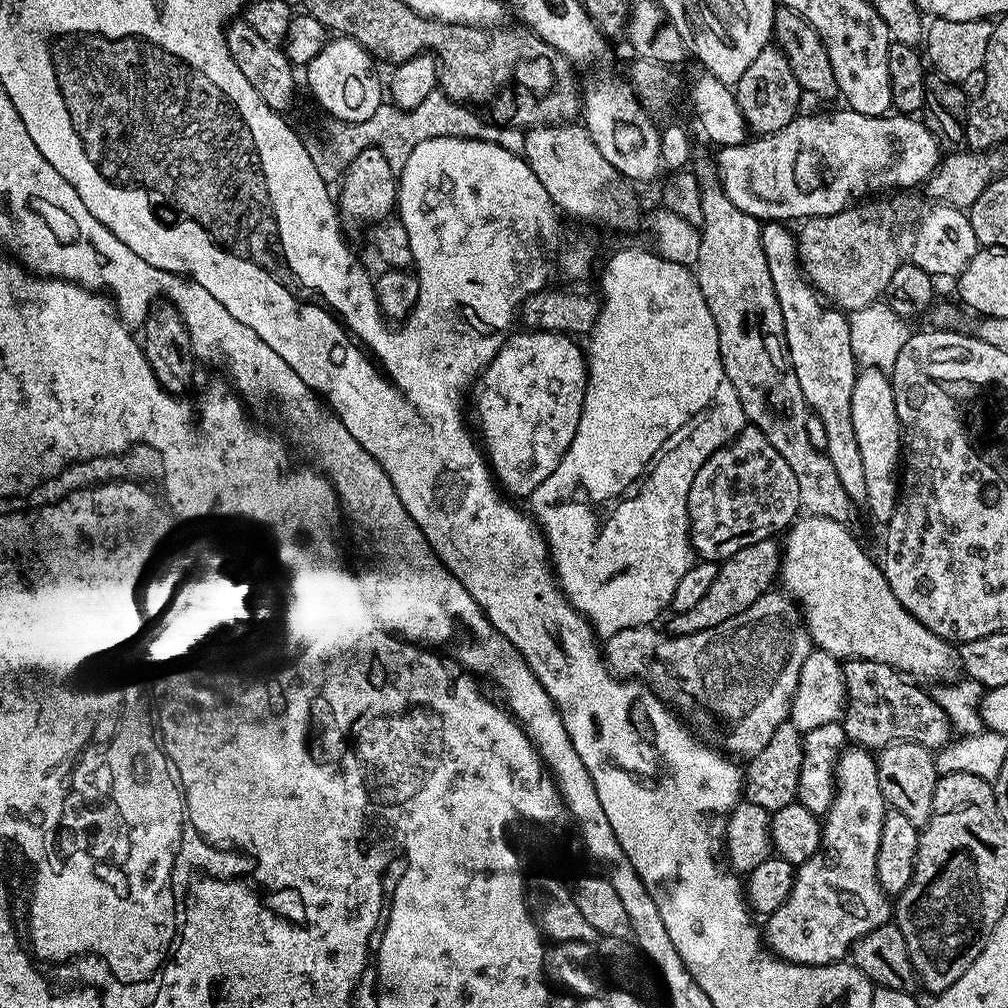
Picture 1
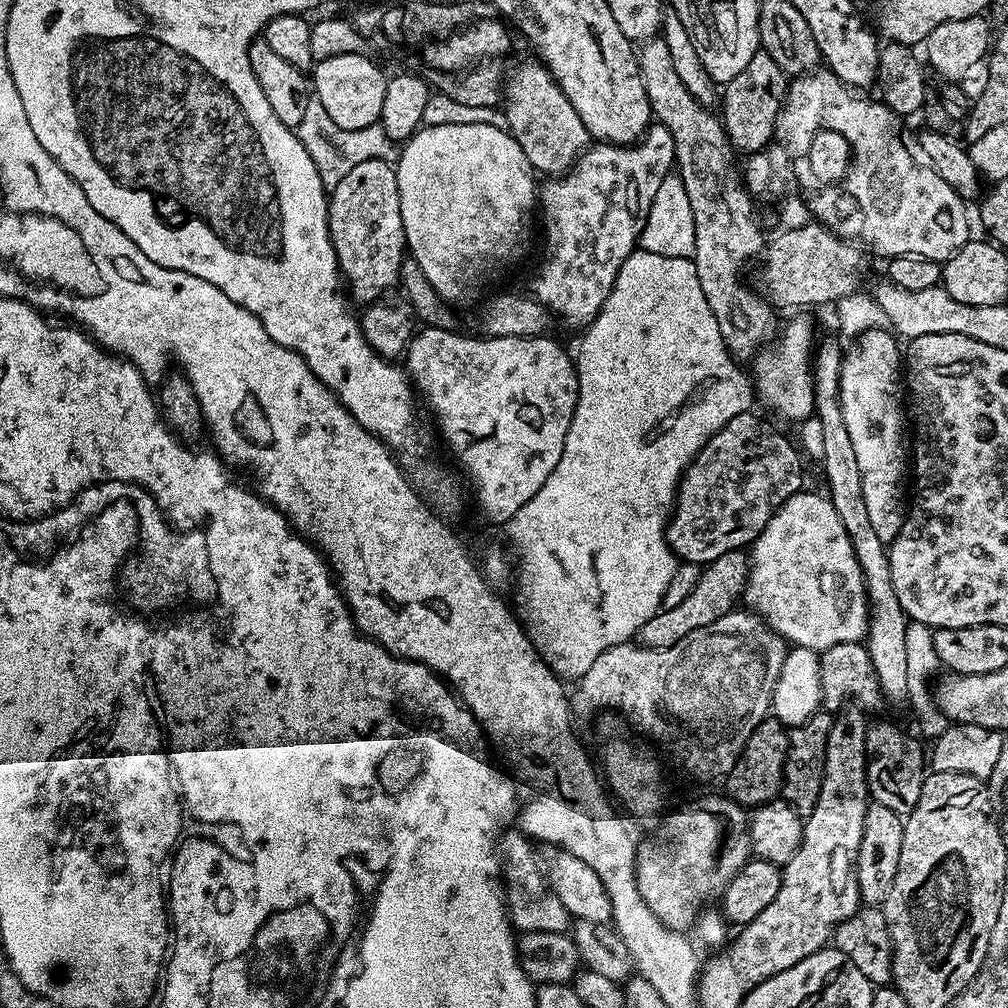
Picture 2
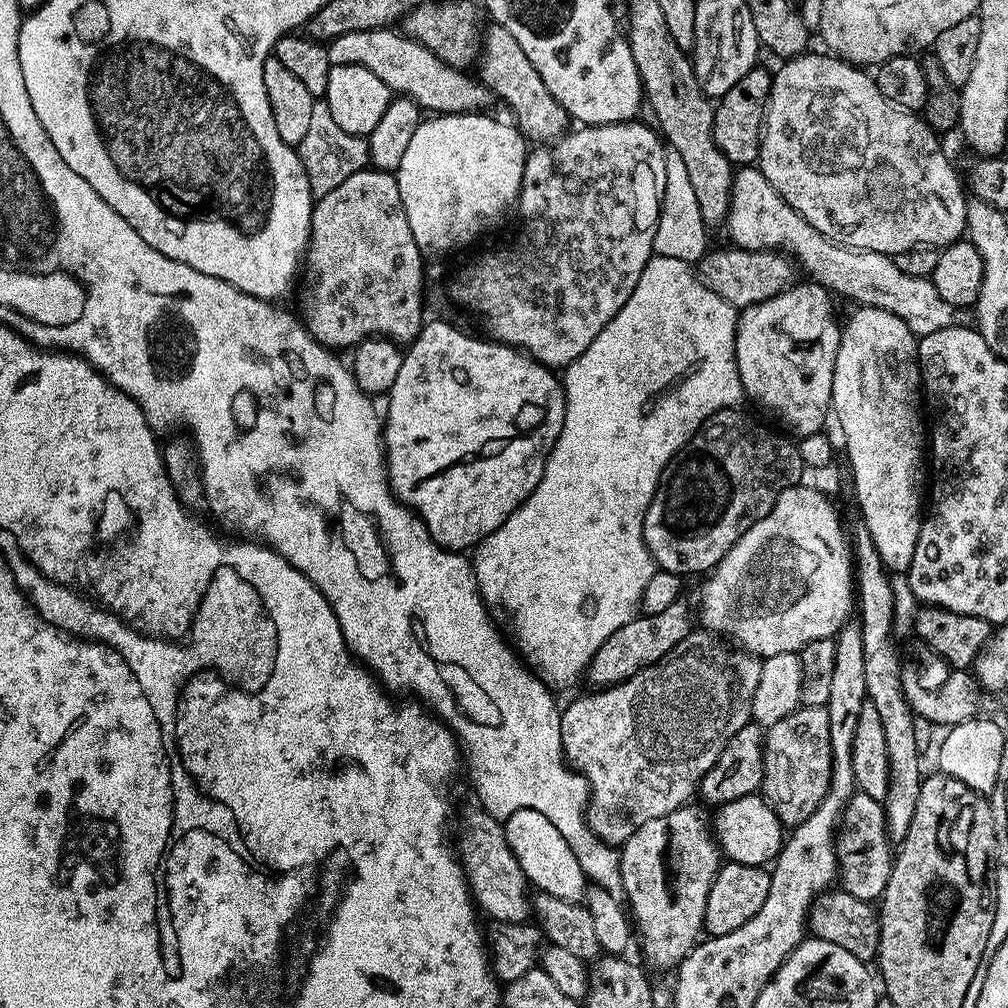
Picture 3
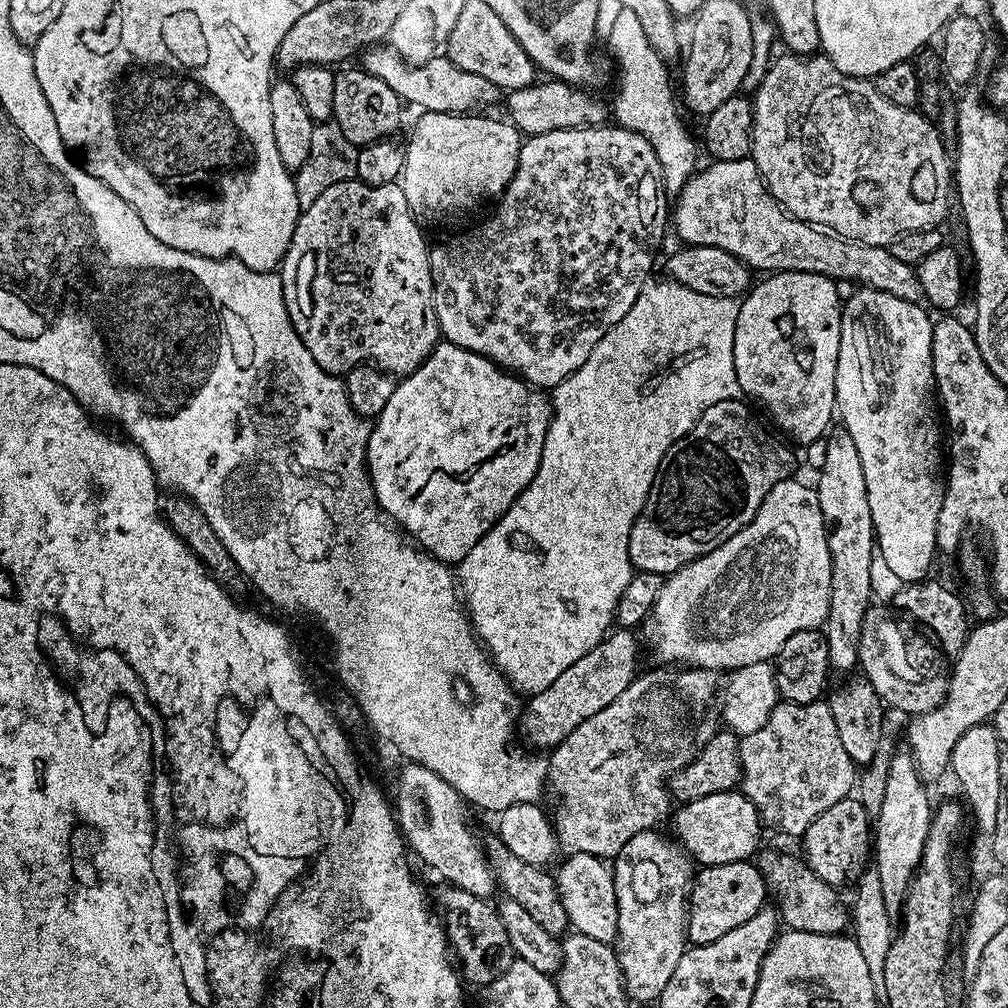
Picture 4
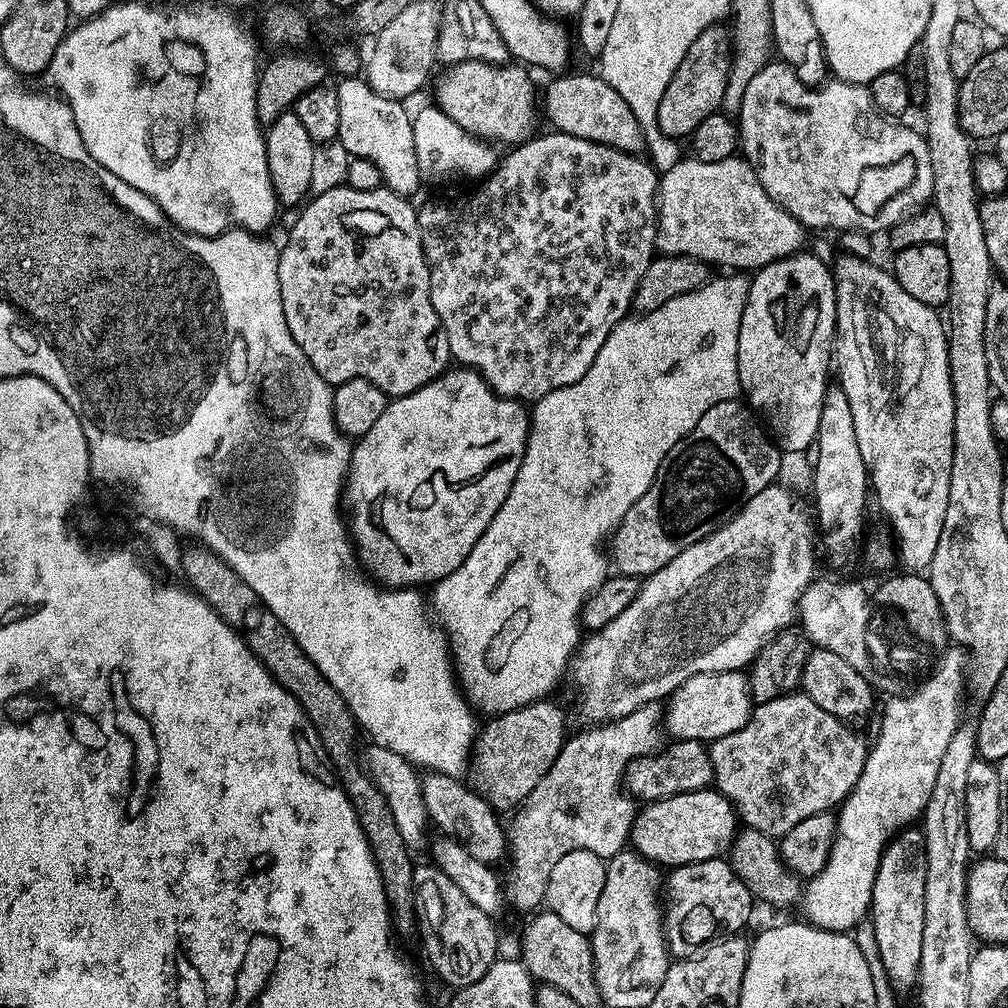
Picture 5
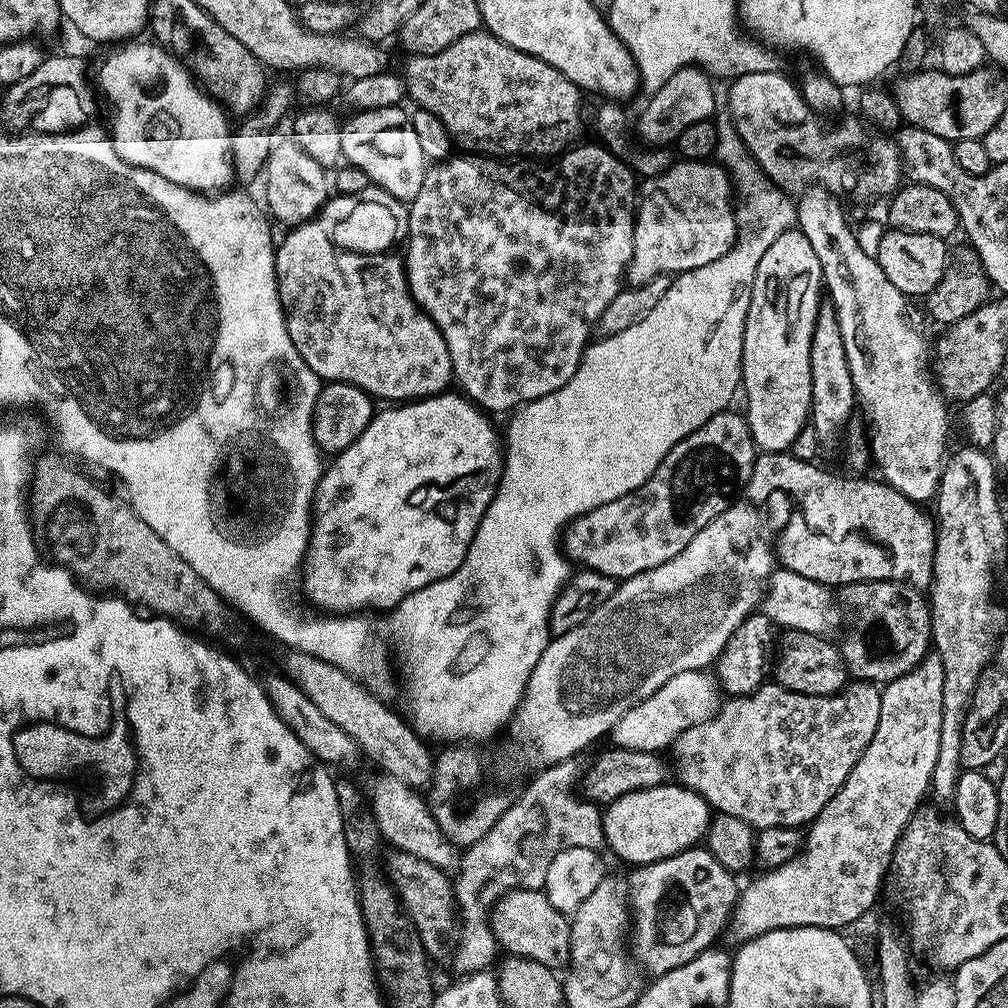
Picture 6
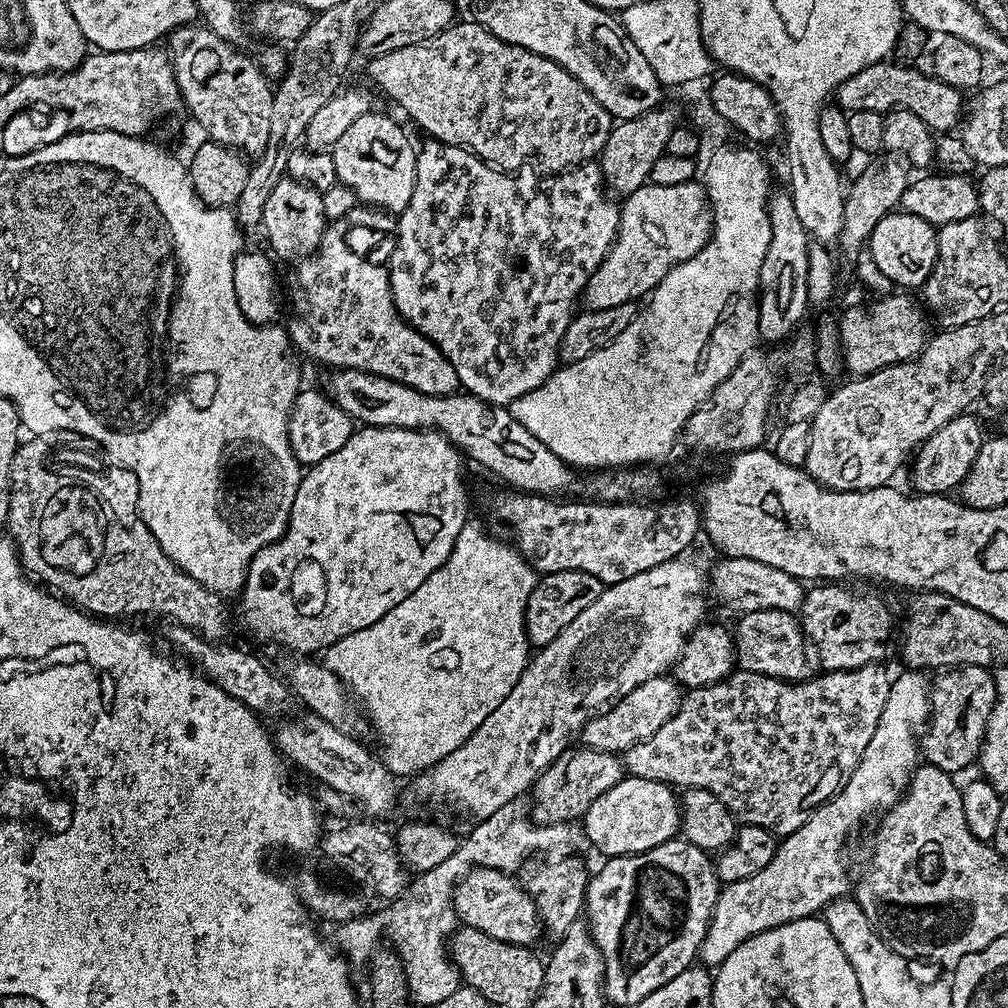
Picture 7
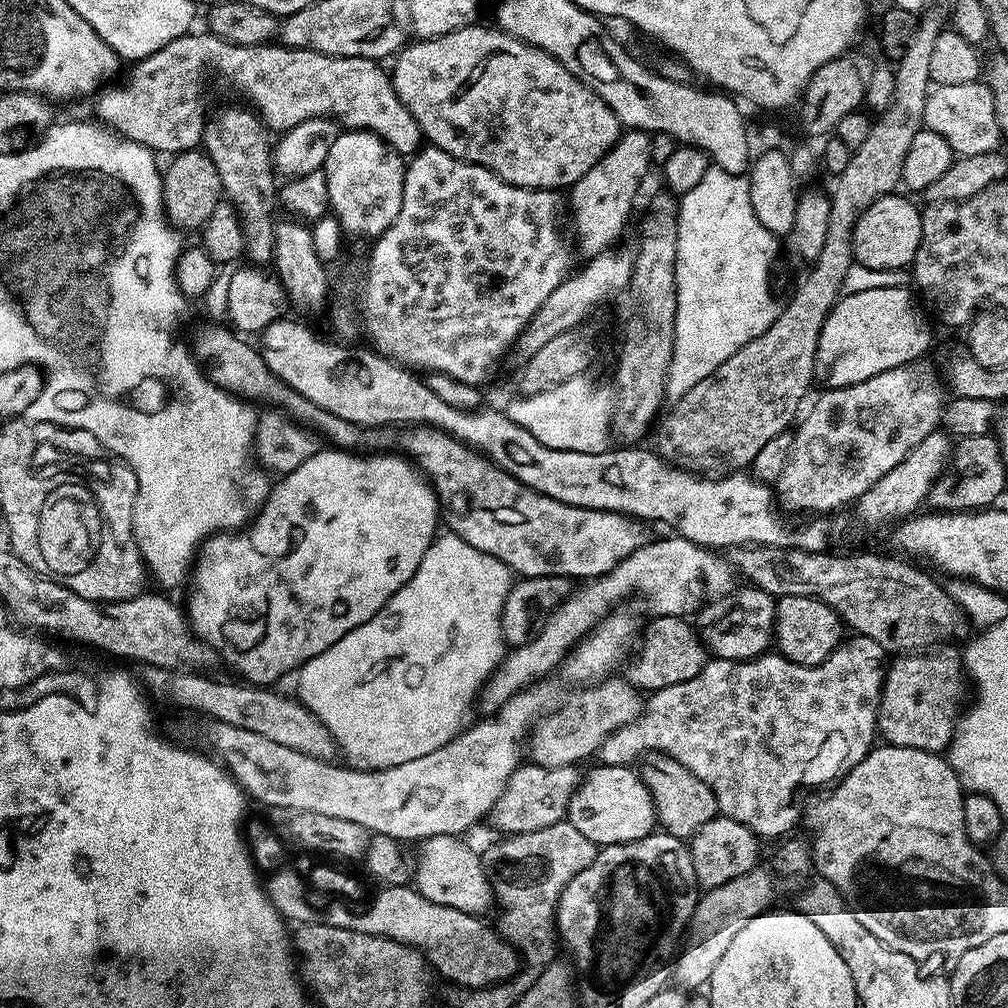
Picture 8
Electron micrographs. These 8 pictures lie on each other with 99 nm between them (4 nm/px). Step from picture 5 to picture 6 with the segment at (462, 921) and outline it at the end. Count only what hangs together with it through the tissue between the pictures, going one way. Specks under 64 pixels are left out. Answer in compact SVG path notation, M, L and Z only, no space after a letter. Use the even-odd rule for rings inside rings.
M399 850L389 853L388 861L383 861L382 867L390 883L395 886L396 893L400 895L408 917L414 922L422 938L422 946L433 961L447 961L458 943L458 909L449 873L430 862L422 862L422 858L414 858L414 854Z

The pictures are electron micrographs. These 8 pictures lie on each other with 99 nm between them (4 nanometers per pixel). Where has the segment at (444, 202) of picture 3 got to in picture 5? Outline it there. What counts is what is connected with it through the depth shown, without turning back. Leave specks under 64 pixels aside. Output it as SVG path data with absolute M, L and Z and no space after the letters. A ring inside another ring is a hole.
M435 106L424 108L412 116L414 150L418 154L420 175L428 180L460 180L465 176L471 182L488 175L498 163L497 149L487 140L472 136L458 122L454 122L443 110Z

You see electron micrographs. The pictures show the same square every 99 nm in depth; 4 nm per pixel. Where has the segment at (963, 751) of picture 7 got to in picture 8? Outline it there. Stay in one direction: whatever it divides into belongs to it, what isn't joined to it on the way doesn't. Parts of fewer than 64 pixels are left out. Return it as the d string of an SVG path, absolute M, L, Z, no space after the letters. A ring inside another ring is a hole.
M944 646L939 650L925 651L923 654L900 654L893 659L896 660L893 664L891 661L887 665L884 674L884 689L880 695L880 709L876 715L879 735L884 736L883 739L887 743L937 754L943 753L951 745L952 736L956 733L956 725L966 704L964 658L959 647L952 647L956 646Z

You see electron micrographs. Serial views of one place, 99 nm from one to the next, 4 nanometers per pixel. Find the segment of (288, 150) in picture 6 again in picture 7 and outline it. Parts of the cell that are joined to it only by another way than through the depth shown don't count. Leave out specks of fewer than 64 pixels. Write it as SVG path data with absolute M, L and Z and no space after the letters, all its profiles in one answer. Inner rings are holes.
M291 178L282 179L266 201L262 231L268 235L268 244L284 260L299 262L316 250L316 247L322 242L324 230L326 227L326 217L324 214L324 197L316 188L308 184L303 184Z

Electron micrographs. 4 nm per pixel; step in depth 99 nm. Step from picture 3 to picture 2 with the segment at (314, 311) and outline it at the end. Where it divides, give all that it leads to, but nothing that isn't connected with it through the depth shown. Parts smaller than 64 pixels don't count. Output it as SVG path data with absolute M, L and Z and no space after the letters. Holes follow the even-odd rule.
M382 160L361 162L338 183L337 188L328 196L328 233L343 283L357 305L360 303L360 306L367 306L381 294L387 293L384 292L387 288L395 289L399 285L400 267L406 259L406 245L402 208L399 205L398 178L391 163Z

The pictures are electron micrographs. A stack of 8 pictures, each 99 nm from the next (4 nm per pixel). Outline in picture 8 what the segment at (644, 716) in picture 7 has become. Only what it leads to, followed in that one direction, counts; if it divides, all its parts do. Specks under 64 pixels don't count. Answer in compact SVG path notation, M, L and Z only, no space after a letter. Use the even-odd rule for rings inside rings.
M609 678L601 680L599 684L589 684L581 687L568 701L559 707L541 716L535 728L530 733L530 743L526 752L531 763L541 764L547 768L566 766L567 764L579 765L580 760L588 760L597 755L602 742L614 730L626 726L642 711L642 696L638 689L627 678Z

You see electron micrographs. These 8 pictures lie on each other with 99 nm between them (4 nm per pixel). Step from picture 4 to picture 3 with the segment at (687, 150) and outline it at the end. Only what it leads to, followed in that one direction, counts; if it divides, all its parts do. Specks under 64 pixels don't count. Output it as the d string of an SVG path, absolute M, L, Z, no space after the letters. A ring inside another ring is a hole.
M665 147L664 166L662 169L662 191L660 194L660 217L658 230L654 230L653 253L666 258L678 258L682 262L695 265L709 251L709 229L702 218L702 210L698 210L698 197L694 194L694 186L682 162L682 154L678 150Z

